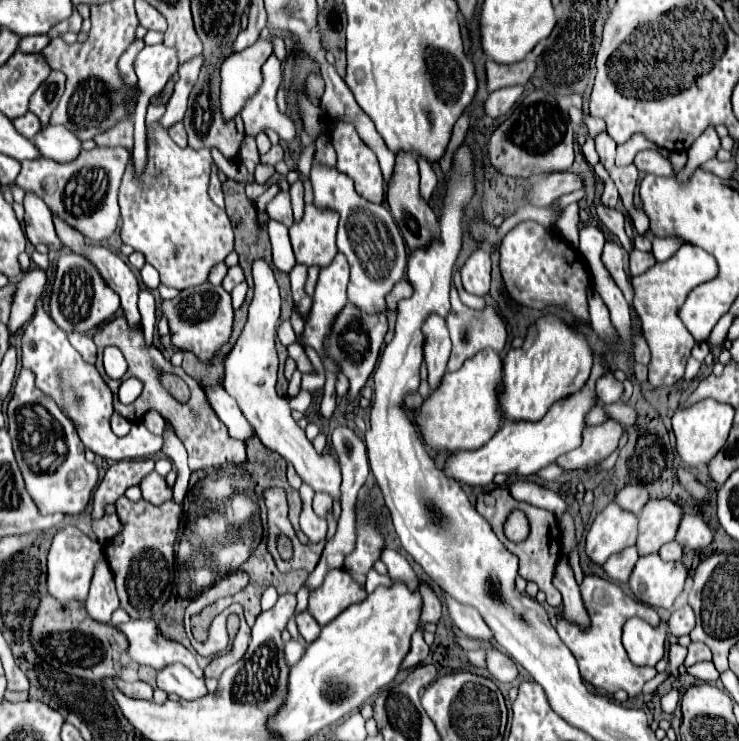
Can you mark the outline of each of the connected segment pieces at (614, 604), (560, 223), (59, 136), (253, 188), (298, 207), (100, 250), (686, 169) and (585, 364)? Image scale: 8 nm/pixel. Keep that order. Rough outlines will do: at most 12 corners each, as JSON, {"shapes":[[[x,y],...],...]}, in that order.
{"shapes":[[[599,576],[581,584],[587,632],[563,622],[559,638],[585,682],[637,696],[657,670],[621,644],[633,616],[659,626],[651,606]],[[572,203],[556,222],[560,235],[579,246],[579,207]],[[43,126],[31,142],[43,158],[75,160],[79,138],[63,126]],[[275,174],[266,184],[249,184],[247,197],[257,200],[269,186],[275,183]],[[303,182],[289,186],[295,222],[303,216]],[[53,220],[63,244],[87,258],[119,294],[123,316],[137,328],[139,284],[109,248],[87,244],[75,228]],[[709,128],[693,142],[687,164],[677,172],[689,182],[699,164],[715,158],[719,136]],[[541,318],[503,358],[499,410],[539,422],[585,388],[587,340]]]}

